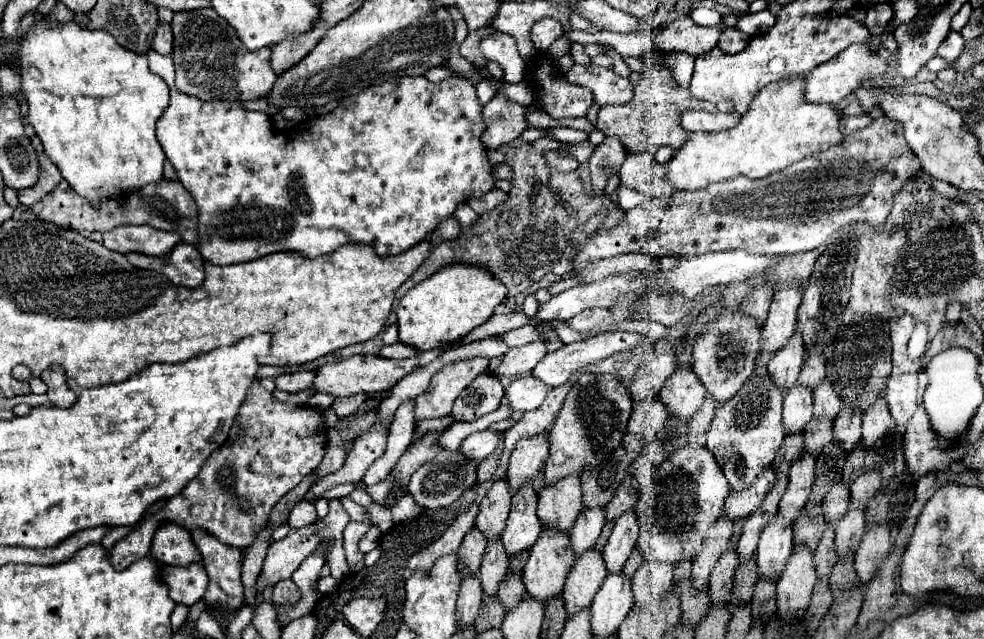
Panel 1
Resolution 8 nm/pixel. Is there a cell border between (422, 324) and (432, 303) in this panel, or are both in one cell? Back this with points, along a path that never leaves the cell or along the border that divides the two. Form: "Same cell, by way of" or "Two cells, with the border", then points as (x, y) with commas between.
Same cell, by way of (423, 326)

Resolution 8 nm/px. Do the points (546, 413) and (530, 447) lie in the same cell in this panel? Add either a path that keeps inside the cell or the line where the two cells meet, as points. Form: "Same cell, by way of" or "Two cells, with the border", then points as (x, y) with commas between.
Two cells, with the border (507, 470), (511, 452), (520, 439), (548, 432)

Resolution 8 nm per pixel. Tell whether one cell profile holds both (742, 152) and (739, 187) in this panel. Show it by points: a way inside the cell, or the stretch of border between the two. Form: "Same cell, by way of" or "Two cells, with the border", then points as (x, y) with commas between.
Two cells, with the border (664, 165), (664, 179), (675, 190), (695, 191), (739, 176), (748, 176), (754, 179), (765, 178), (765, 176), (786, 170), (794, 163), (822, 152)

